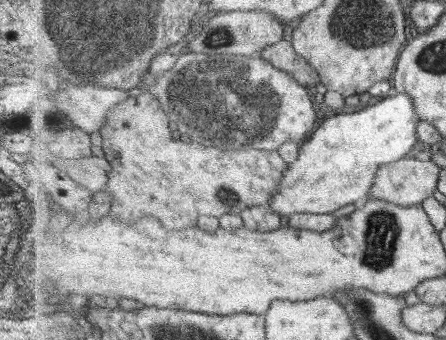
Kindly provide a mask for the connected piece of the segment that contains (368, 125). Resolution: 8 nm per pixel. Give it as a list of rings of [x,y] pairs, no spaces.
[[[398,92],[359,111],[325,119],[313,137],[301,144],[299,158],[289,164],[281,187],[267,206],[286,223],[296,215],[331,214],[348,205],[362,204],[373,189],[379,165],[409,157],[419,148],[415,131],[421,119],[413,97]]]

